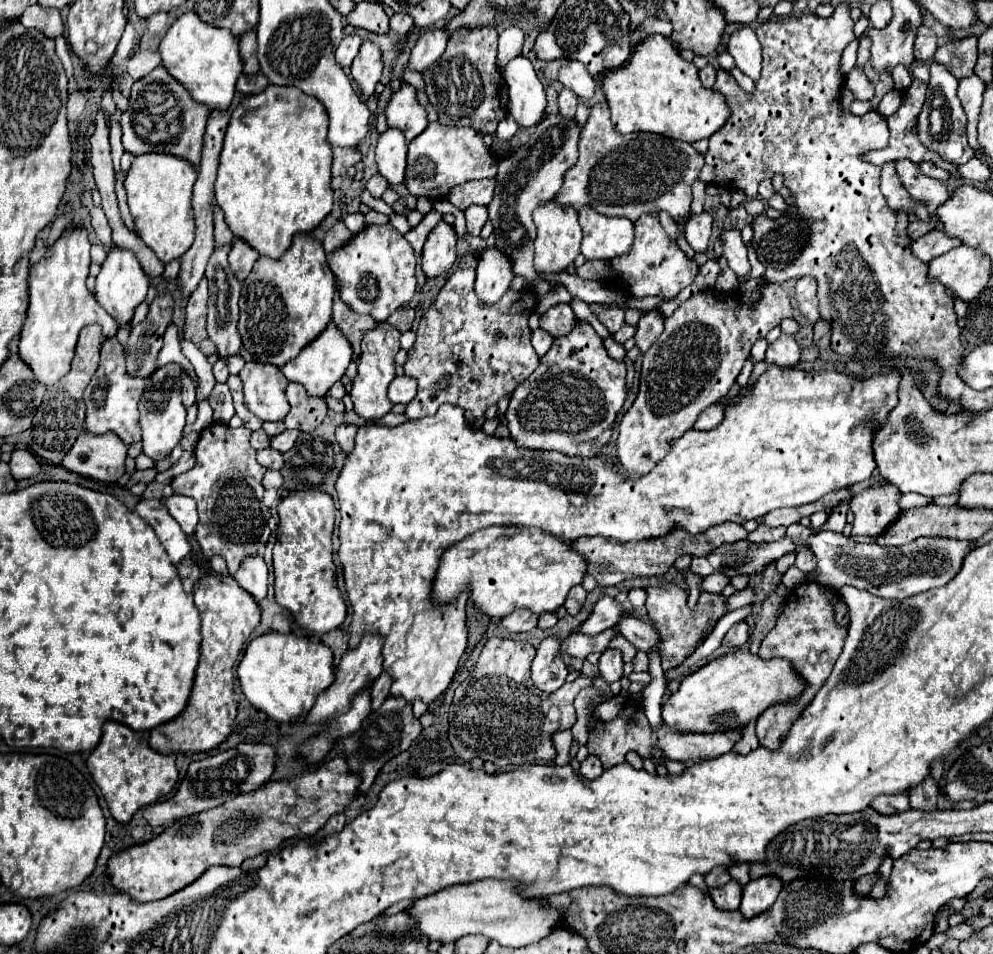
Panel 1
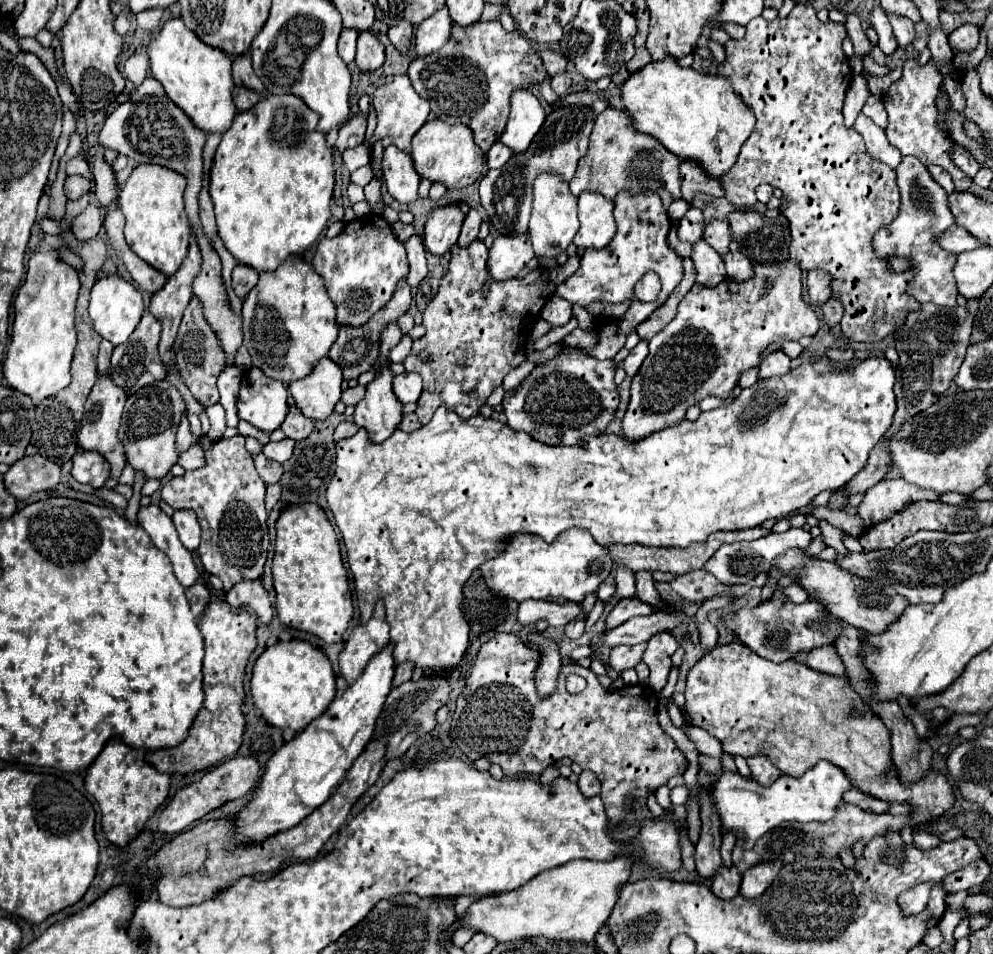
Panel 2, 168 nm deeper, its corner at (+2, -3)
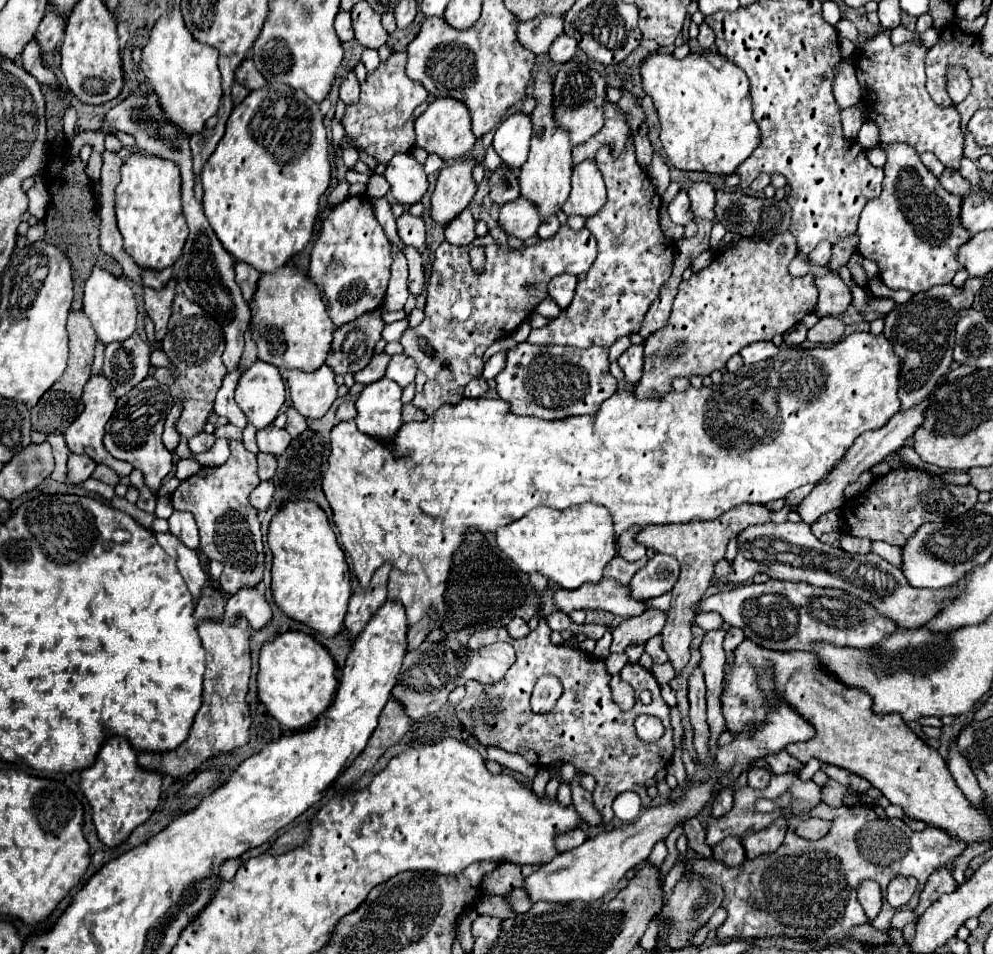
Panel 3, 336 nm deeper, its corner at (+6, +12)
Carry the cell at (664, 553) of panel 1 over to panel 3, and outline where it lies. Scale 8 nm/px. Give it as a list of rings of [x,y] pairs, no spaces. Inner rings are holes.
[[[807,484],[794,491],[787,496],[787,503],[782,511],[770,511],[766,505],[738,505],[738,509],[730,509],[724,515],[720,515],[714,521],[690,521],[690,523],[682,523],[682,525],[648,525],[642,527],[636,533],[636,541],[644,547],[652,547],[658,553],[666,553],[666,555],[674,555],[680,561],[680,576],[674,588],[672,595],[672,607],[666,619],[666,625],[662,629],[662,641],[664,641],[664,649],[676,669],[676,673],[680,673],[684,669],[684,665],[690,659],[690,641],[692,641],[692,633],[690,633],[690,621],[696,615],[696,603],[702,599],[704,591],[710,587],[710,579],[712,579],[712,569],[714,563],[720,561],[726,553],[726,545],[728,539],[734,537],[734,533],[744,531],[750,525],[758,525],[758,523],[784,523],[790,508],[799,504],[814,488],[813,484]]]

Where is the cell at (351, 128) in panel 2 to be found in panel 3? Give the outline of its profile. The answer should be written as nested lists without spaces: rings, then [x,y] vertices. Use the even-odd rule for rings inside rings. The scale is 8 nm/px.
[[[350,73],[350,75],[342,81],[342,85],[340,85],[340,99],[342,99],[346,105],[358,103],[358,99],[360,99],[360,83],[358,83],[358,79],[356,79],[354,73]]]

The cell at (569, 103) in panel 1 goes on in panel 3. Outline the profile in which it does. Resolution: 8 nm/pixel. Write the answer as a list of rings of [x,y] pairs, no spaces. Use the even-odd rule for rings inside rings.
[[[562,35],[562,37],[558,37],[558,41],[554,41],[554,45],[550,47],[548,57],[552,59],[552,63],[558,63],[558,65],[560,65],[560,63],[570,61],[570,59],[574,57],[574,53],[576,53],[576,39]]]

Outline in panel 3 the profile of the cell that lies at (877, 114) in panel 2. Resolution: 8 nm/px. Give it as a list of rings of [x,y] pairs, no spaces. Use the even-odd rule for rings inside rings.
[[[872,121],[862,125],[856,141],[860,143],[862,139],[862,147],[866,150],[882,147],[888,161],[884,165],[886,179],[882,195],[870,201],[860,215],[860,253],[878,263],[880,279],[890,289],[920,293],[932,289],[934,285],[946,285],[960,269],[956,261],[958,247],[970,239],[970,233],[962,231],[958,221],[960,197],[942,189],[938,177],[924,167],[914,147],[905,143],[884,145],[880,141],[878,127],[868,123]]]

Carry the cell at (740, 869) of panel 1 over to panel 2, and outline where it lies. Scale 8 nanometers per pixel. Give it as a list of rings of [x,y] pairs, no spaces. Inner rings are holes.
[[[726,832],[726,836],[722,836],[722,846],[720,846],[720,856],[722,856],[722,862],[724,862],[724,866],[732,866],[730,854],[732,854],[734,842],[736,842],[736,838],[734,838],[734,836],[730,836],[730,832]]]

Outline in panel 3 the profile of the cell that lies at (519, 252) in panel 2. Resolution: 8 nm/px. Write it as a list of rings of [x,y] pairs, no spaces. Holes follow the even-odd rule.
[[[520,197],[520,201],[502,205],[498,225],[506,235],[526,241],[536,235],[540,221],[538,221],[538,213],[534,213],[534,205],[530,205],[530,201],[526,201],[524,197]]]

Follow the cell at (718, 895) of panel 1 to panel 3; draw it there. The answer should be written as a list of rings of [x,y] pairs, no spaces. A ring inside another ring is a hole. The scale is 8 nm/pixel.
[[[726,837],[722,843],[714,845],[712,847],[712,859],[722,861],[726,867],[740,865],[746,859],[740,839],[738,837]]]

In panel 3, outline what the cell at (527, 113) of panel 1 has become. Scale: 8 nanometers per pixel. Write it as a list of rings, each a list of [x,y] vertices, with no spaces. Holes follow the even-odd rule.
[[[516,111],[498,125],[492,145],[506,165],[514,165],[514,169],[520,169],[528,157],[530,135],[532,135],[530,115]]]

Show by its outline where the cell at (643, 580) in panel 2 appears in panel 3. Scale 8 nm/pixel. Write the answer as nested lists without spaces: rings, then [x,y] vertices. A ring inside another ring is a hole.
[[[630,527],[630,529],[628,529],[626,533],[622,533],[622,537],[620,537],[620,555],[622,555],[626,561],[630,561],[630,563],[646,557],[646,547],[644,547],[644,545],[638,545],[638,543],[634,541],[634,533],[636,533],[638,529],[640,529],[640,527]]]

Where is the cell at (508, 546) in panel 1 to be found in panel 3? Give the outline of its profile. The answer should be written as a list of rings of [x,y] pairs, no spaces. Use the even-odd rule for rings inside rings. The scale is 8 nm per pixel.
[[[582,503],[562,513],[554,509],[532,509],[526,517],[498,529],[496,543],[520,571],[542,573],[564,589],[578,589],[586,581],[600,581],[604,565],[616,555],[612,545],[612,521],[606,509],[594,503]]]

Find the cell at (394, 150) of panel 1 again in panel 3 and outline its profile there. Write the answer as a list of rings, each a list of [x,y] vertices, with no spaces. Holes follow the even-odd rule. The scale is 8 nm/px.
[[[396,153],[386,165],[384,177],[390,183],[394,199],[402,205],[418,203],[428,189],[424,167],[412,157],[412,153]]]

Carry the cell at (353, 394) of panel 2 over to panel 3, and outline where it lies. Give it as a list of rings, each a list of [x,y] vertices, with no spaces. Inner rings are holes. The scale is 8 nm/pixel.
[[[386,353],[376,355],[376,357],[370,361],[370,365],[366,365],[362,371],[358,371],[358,373],[354,375],[354,381],[356,381],[356,383],[362,383],[362,385],[370,385],[372,381],[382,379],[384,373],[386,373],[388,361],[390,361],[390,357],[388,357]]]

